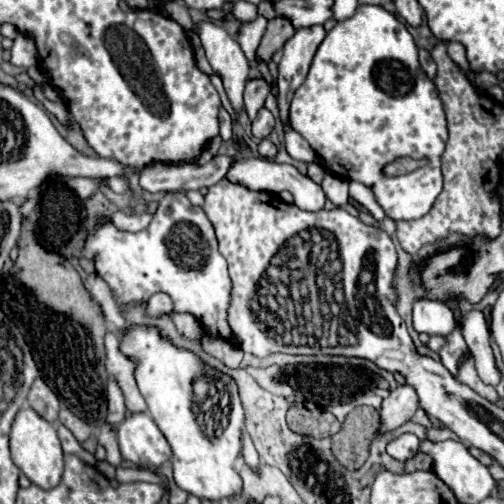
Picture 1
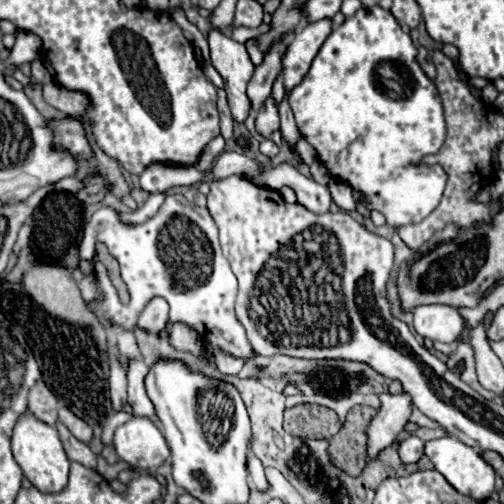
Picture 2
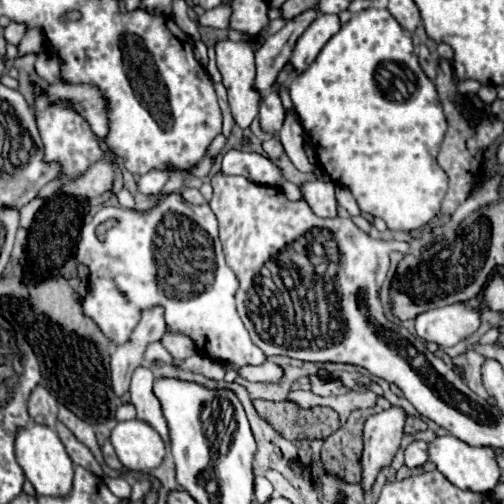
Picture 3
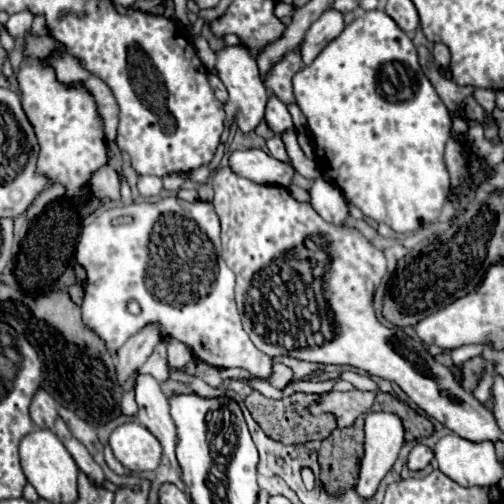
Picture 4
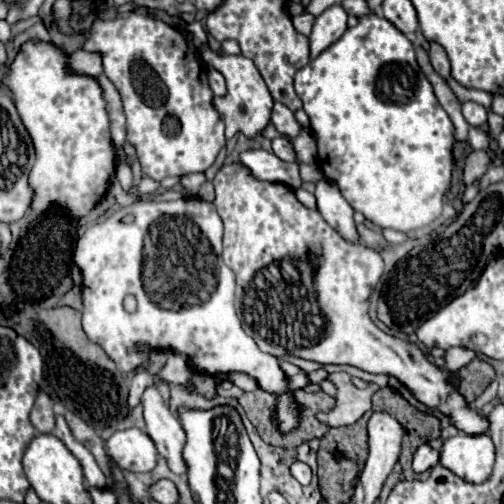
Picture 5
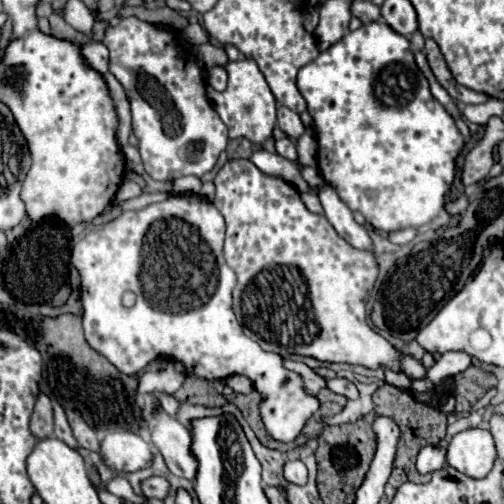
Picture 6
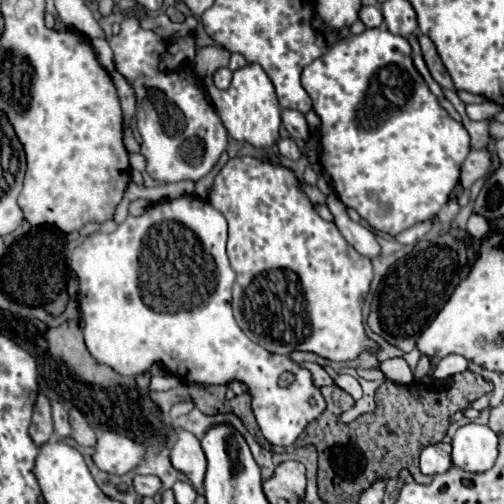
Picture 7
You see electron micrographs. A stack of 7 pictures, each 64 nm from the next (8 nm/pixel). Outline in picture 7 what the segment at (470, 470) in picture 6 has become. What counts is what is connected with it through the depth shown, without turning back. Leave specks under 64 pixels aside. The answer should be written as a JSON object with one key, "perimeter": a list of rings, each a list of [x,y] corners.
{"perimeter":[[[466,424],[452,438],[452,464],[466,472],[486,472],[498,456],[498,436],[488,426]]]}

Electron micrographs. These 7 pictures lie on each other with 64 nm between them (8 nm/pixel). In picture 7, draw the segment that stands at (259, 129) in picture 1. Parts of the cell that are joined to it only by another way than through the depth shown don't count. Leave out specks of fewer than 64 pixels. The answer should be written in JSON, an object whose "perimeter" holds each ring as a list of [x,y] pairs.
{"perimeter":[[[282,110],[280,118],[282,118],[282,126],[288,130],[288,134],[294,140],[306,140],[308,138],[308,126],[306,126],[304,114],[300,114],[296,110]]]}

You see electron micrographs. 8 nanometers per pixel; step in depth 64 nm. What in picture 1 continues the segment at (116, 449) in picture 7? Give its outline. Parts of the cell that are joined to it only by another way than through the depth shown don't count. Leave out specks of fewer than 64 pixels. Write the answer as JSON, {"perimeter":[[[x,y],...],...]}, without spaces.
{"perimeter":[[[148,412],[130,414],[120,424],[118,444],[122,458],[142,468],[158,468],[172,456],[168,440]]]}

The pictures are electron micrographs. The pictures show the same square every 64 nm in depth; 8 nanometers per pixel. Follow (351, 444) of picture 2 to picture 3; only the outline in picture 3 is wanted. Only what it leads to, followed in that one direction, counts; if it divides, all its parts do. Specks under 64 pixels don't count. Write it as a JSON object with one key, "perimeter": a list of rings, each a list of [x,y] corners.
{"perimeter":[[[354,410],[348,422],[324,442],[322,462],[330,474],[346,482],[360,482],[362,426],[372,410]]]}

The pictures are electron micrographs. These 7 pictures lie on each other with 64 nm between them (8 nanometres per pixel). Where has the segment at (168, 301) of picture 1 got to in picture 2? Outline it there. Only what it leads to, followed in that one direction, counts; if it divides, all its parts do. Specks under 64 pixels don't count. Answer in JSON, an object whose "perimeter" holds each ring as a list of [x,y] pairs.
{"perimeter":[[[160,296],[152,298],[138,318],[138,326],[148,332],[164,330],[166,322],[168,322],[168,302]]]}

